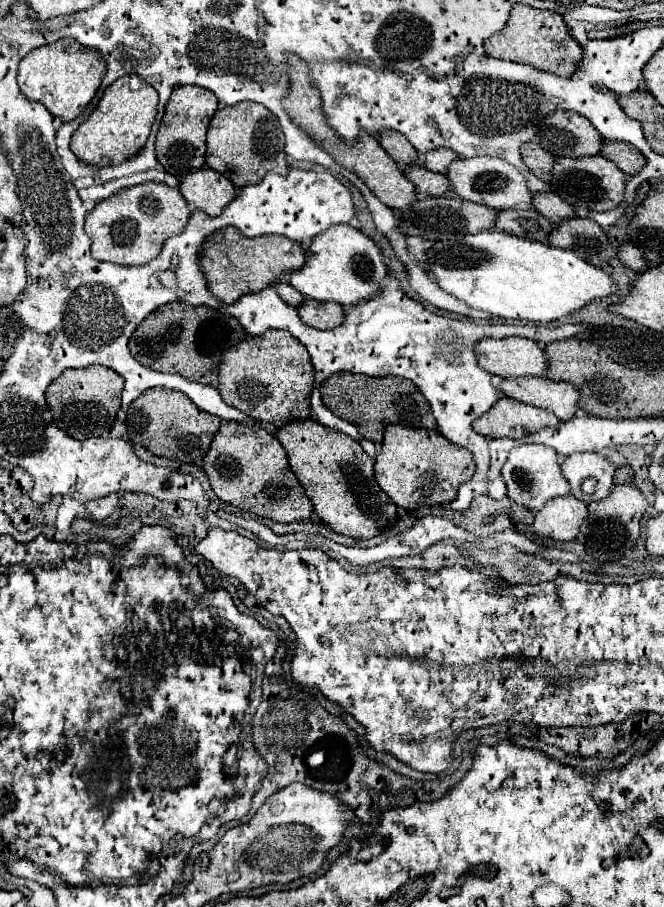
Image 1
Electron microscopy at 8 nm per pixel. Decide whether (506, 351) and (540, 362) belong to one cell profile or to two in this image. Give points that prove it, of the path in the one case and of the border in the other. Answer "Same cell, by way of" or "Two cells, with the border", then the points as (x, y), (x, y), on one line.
Same cell, by way of (523, 354)

